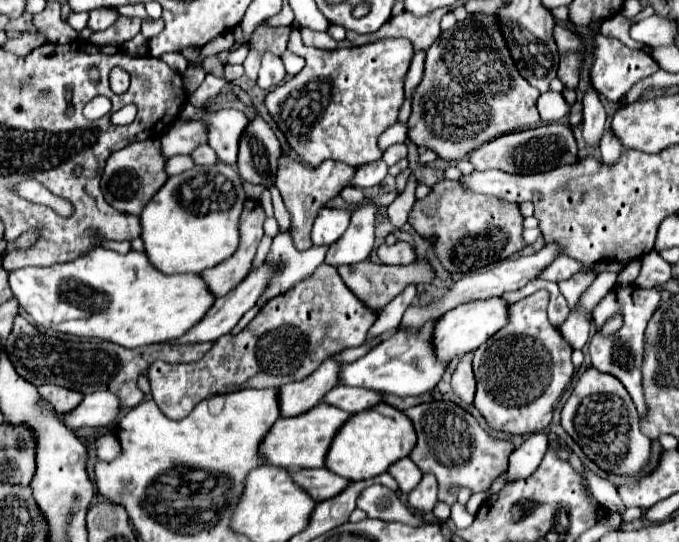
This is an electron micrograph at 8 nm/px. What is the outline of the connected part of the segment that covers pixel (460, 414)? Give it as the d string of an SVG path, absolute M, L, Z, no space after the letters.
M426 402L404 410L404 414L412 420L418 436L410 458L422 472L432 472L438 478L438 500L454 504L456 496L450 492L450 488L456 484L470 484L470 490L474 494L486 492L492 480L506 470L508 456L514 450L514 442L490 436L476 422L476 418L456 402Z

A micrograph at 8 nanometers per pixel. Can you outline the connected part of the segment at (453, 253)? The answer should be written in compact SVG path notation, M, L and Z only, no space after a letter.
M442 180L430 188L430 194L414 202L414 208L408 214L408 224L422 236L434 238L434 252L440 264L448 272L472 272L490 262L510 258L524 248L522 240L522 216L518 204L506 200L470 194L462 190L458 182Z

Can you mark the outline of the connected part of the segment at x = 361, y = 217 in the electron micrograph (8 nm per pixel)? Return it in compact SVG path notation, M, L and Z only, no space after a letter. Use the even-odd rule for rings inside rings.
M374 206L358 208L352 214L348 230L330 246L326 262L332 266L342 266L366 260L374 248L374 214Z

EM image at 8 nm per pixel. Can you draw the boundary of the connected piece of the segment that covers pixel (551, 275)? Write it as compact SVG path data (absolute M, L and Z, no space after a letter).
M562 256L562 258L556 258L546 270L544 274L538 274L536 278L542 278L542 280L566 280L570 276L574 276L578 270L582 270L584 264L574 260L574 258L568 258L568 256Z

